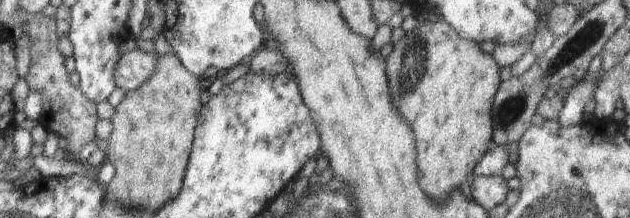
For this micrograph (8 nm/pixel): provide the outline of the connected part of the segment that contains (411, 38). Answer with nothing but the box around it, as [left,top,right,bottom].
[387,16,502,201]

